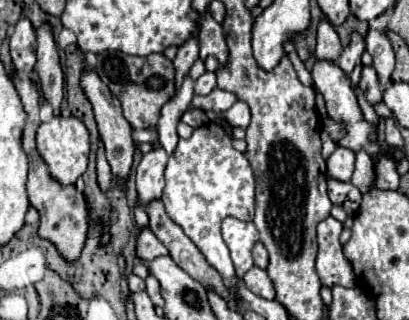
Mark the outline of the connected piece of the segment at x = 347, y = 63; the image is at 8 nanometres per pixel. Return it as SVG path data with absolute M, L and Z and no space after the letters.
M352 33L352 35L350 35L350 45L342 51L342 55L340 55L340 59L336 61L336 65L338 65L344 73L352 73L354 65L360 63L360 57L362 57L364 49L366 49L366 47L364 47L364 37L362 37L360 33Z

